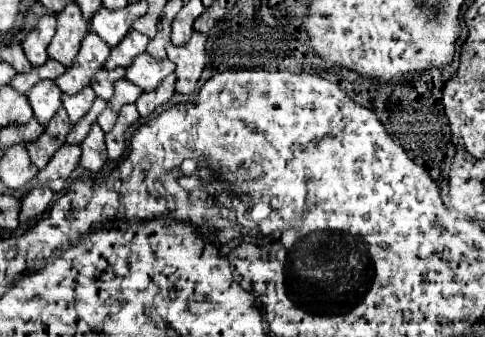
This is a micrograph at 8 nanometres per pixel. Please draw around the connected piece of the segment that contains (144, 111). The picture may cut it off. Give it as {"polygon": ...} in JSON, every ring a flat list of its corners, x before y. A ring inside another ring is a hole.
{"polygon":[[170,73,170,77,166,77,166,81,162,81,162,85,158,85,158,89,154,89,150,93,142,93,136,101,140,117,148,117,152,111,156,111,160,105,164,105,174,95,174,85,176,85,176,77,174,77,174,73]]}

